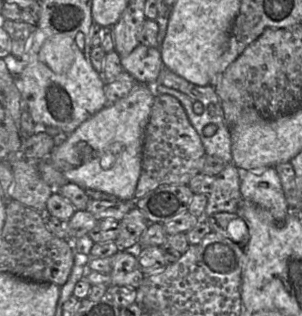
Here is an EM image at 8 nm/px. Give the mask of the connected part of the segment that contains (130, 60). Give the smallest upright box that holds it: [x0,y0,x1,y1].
[120,44,163,84]

